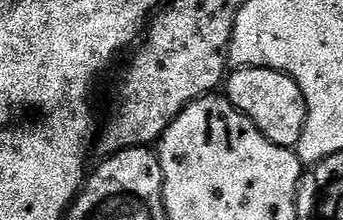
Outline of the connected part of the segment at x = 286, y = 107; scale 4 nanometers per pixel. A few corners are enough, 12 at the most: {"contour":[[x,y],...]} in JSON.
{"contour":[[283,70],[227,75],[226,97],[270,140],[295,148],[302,88]]}

